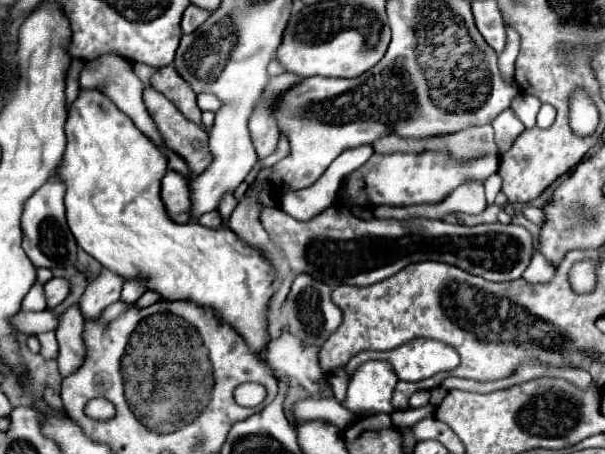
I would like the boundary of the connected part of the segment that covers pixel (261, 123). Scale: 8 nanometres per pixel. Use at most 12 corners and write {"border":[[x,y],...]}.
{"border":[[281,74],[269,80],[249,118],[255,152],[269,156],[279,142],[273,118],[277,94],[301,78]]}

